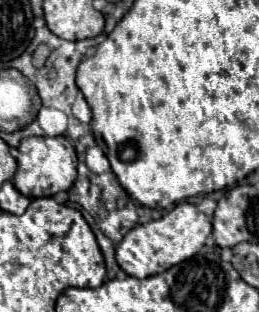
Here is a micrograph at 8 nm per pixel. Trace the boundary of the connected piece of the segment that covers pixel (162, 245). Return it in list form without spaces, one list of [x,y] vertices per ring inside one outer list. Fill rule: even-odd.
[[[180,202],[162,218],[134,226],[116,248],[116,262],[128,276],[134,278],[162,274],[164,270],[198,254],[210,232],[212,232],[210,218],[204,212],[200,212],[194,204]]]

